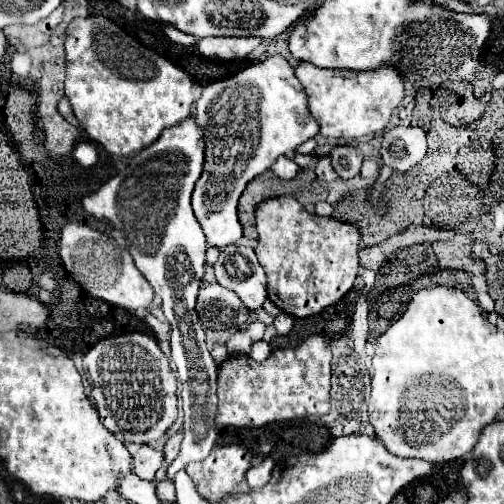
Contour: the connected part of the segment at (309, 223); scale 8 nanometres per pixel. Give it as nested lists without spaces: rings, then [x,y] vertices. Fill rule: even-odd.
[[[274,198],[274,200],[262,202],[262,204],[256,208],[256,228],[258,228],[258,234],[260,234],[258,246],[256,246],[256,256],[258,256],[262,268],[266,270],[266,276],[268,276],[268,298],[270,298],[282,312],[286,312],[286,314],[290,314],[290,316],[296,316],[296,318],[314,316],[314,314],[322,312],[326,306],[338,302],[338,300],[354,286],[354,280],[356,280],[356,274],[358,274],[358,268],[360,268],[360,264],[358,264],[358,238],[360,238],[360,234],[358,234],[356,226],[346,224],[346,222],[338,222],[338,220],[334,220],[334,218],[312,216],[312,214],[308,214],[308,212],[302,208],[302,204],[296,202],[294,198]]]

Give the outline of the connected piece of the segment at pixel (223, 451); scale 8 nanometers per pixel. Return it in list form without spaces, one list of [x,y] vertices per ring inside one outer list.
[[[232,444],[212,448],[206,460],[188,464],[186,472],[206,500],[220,502],[236,490],[250,466],[252,454],[246,448]]]

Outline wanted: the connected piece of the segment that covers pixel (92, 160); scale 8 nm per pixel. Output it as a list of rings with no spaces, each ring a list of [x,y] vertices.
[[[80,142],[80,144],[74,148],[74,158],[76,158],[82,166],[92,166],[92,164],[96,164],[96,160],[98,160],[96,146],[90,144],[90,142]]]

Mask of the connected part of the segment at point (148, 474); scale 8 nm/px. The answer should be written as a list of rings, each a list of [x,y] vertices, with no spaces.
[[[142,444],[132,458],[134,458],[134,472],[136,472],[142,480],[154,482],[154,476],[156,476],[156,472],[158,472],[158,468],[164,464],[162,452],[154,450],[154,448],[148,446],[148,444]]]

